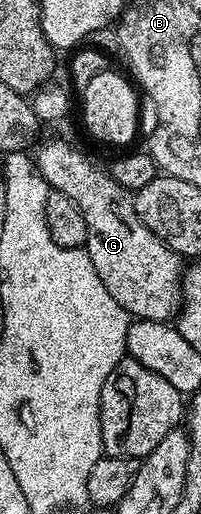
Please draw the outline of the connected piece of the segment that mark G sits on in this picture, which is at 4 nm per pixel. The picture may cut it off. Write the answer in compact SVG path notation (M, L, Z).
M51 138L48 142L41 142L38 143L39 151L33 154L34 166L51 190L69 196L69 200L77 204L87 229L87 255L89 260L93 260L93 268L97 268L97 276L101 276L101 284L109 288L109 296L113 296L113 300L117 300L117 304L121 304L121 308L125 308L125 312L130 314L132 319L170 323L183 305L184 259L176 250L170 250L155 235L155 231L143 223L141 216L137 216L132 191L117 184L117 180L113 180L106 169L98 170L93 163L87 162L86 156L77 147L70 146L63 138Z

